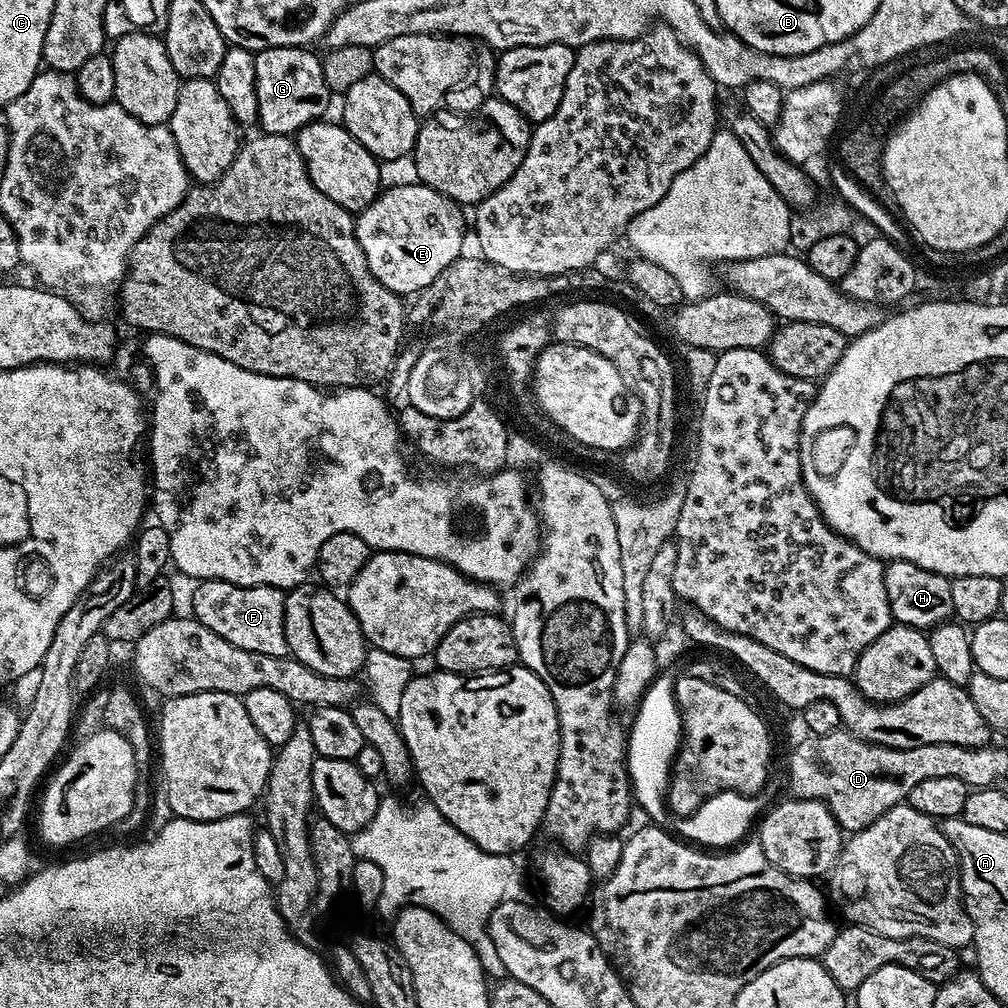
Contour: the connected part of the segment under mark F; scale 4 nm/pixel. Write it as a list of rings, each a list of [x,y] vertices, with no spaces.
[[[201,580],[195,585],[191,615],[202,626],[214,630],[218,638],[242,646],[242,650],[254,650],[254,654],[271,656],[289,655],[284,629],[284,597],[279,588],[270,586],[238,586],[225,580]]]

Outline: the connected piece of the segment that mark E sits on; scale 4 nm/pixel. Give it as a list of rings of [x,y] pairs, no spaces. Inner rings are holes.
[[[419,182],[412,184],[396,184],[393,188],[385,187],[380,195],[370,202],[355,217],[356,237],[362,246],[362,254],[366,254],[366,262],[370,266],[370,274],[386,286],[386,290],[395,292],[401,298],[419,294],[423,288],[430,286],[450,262],[460,259],[464,248],[464,216],[461,205],[446,198],[438,190]]]

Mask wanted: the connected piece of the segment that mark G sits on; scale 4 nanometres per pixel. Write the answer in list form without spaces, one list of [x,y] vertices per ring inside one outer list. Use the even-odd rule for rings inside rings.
[[[311,47],[302,48],[267,48],[255,53],[256,81],[258,82],[258,124],[267,135],[292,136],[300,131],[302,126],[313,124],[321,119],[328,108],[328,103],[334,100],[334,94],[326,86],[326,78],[322,74],[322,60],[312,53]]]

